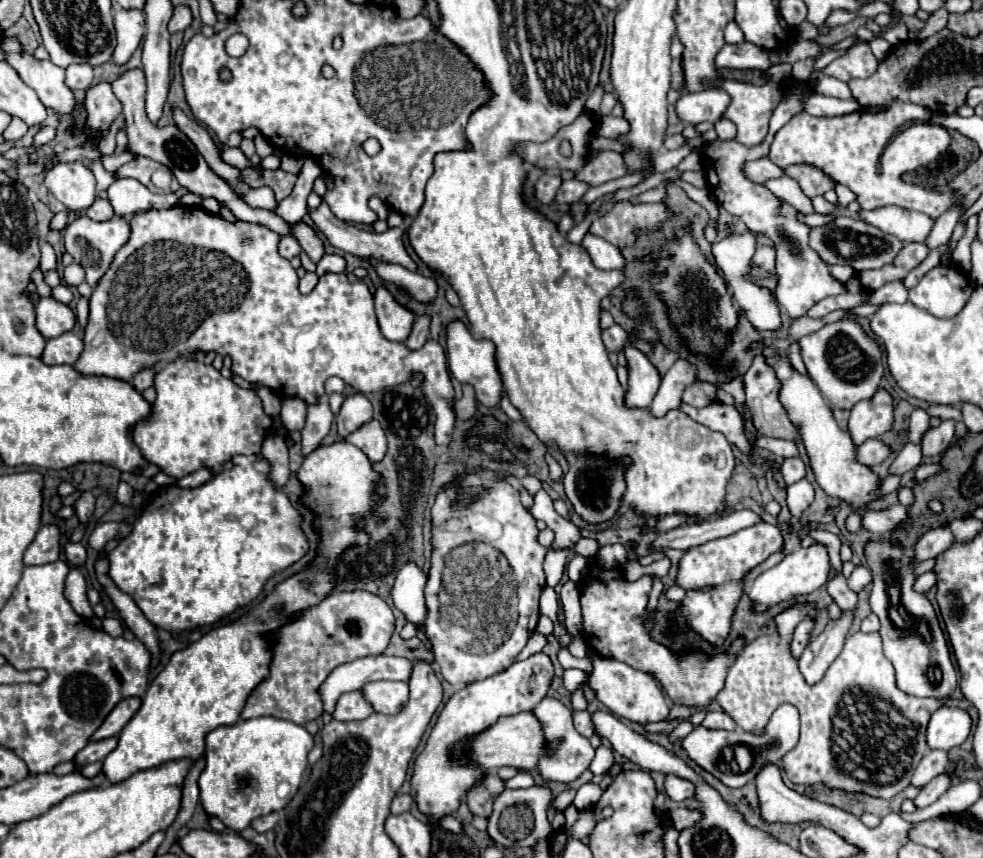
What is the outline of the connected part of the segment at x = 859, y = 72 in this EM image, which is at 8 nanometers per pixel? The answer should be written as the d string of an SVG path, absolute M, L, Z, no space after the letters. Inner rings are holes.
M866 43L854 45L850 47L844 55L840 55L836 61L832 61L830 65L826 65L822 69L824 75L840 79L840 81L850 81L854 77L868 77L872 73L876 73L878 69L878 59L872 55L870 47Z

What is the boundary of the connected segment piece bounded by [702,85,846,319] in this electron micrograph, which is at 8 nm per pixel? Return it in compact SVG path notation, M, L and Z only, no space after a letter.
M802 85L784 89L784 97L778 103L778 107L772 115L772 121L770 121L770 133L762 141L762 145L744 147L744 145L738 145L736 141L716 139L712 143L706 143L704 149L702 149L706 179L712 187L710 191L716 197L716 201L728 213L740 217L748 225L750 231L762 233L768 239L772 239L774 249L776 249L776 271L778 271L776 295L778 295L778 303L782 307L786 307L788 315L794 317L794 319L806 315L808 309L812 305L816 305L820 299L826 299L830 295L842 295L846 291L846 285L840 283L838 279L834 279L828 263L824 263L824 259L820 259L820 255L816 255L816 251L812 251L812 247L808 247L810 227L804 221L798 219L798 211L790 203L772 195L772 191L768 191L768 187L752 183L744 175L744 163L768 157L770 143L772 143L774 135L778 133L778 129L782 129L788 123L788 119L792 119L792 115L800 113L800 99L806 99L808 95L810 95L810 91Z

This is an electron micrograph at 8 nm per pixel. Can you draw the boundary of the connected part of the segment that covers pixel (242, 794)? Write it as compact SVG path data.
M256 717L214 729L206 737L206 767L198 779L204 811L234 831L246 829L256 817L280 811L286 803L278 799L276 787L288 781L290 795L298 791L312 747L314 737L302 725L274 717Z

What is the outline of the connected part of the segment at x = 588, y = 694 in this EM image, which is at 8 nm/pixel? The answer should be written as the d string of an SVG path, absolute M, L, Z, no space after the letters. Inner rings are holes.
M566 669L562 679L564 679L566 691L574 693L576 689L582 689L582 691L584 691L584 697L586 697L588 701L594 701L594 699L596 699L596 693L594 693L592 687L588 685L588 673L586 673L586 671L582 671L582 669Z

